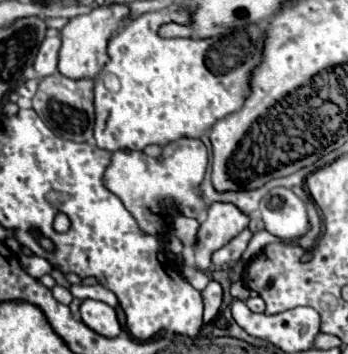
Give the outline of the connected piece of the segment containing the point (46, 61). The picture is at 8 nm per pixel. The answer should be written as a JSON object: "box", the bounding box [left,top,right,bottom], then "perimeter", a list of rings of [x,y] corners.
{"box":[35,35,61,79],"perimeter":[[[53,35],[53,37],[47,37],[41,47],[39,47],[39,53],[37,53],[37,59],[35,59],[35,71],[39,75],[39,79],[43,77],[49,77],[57,71],[57,53],[61,49],[61,39],[59,35]]]}

